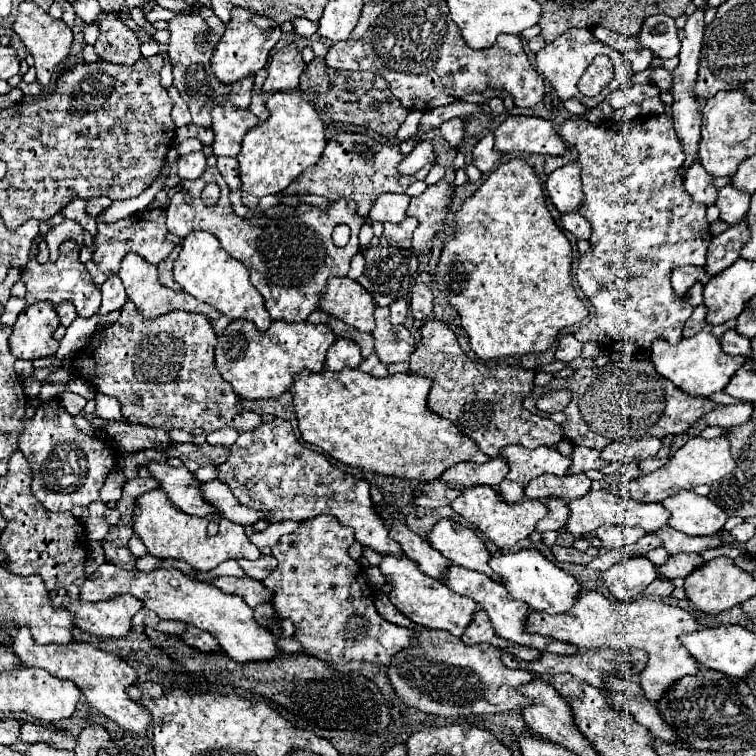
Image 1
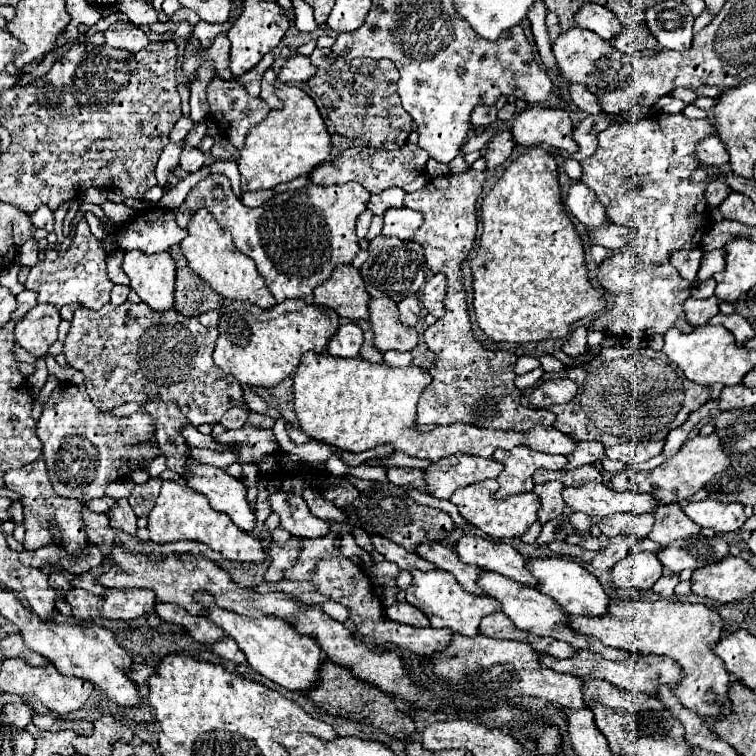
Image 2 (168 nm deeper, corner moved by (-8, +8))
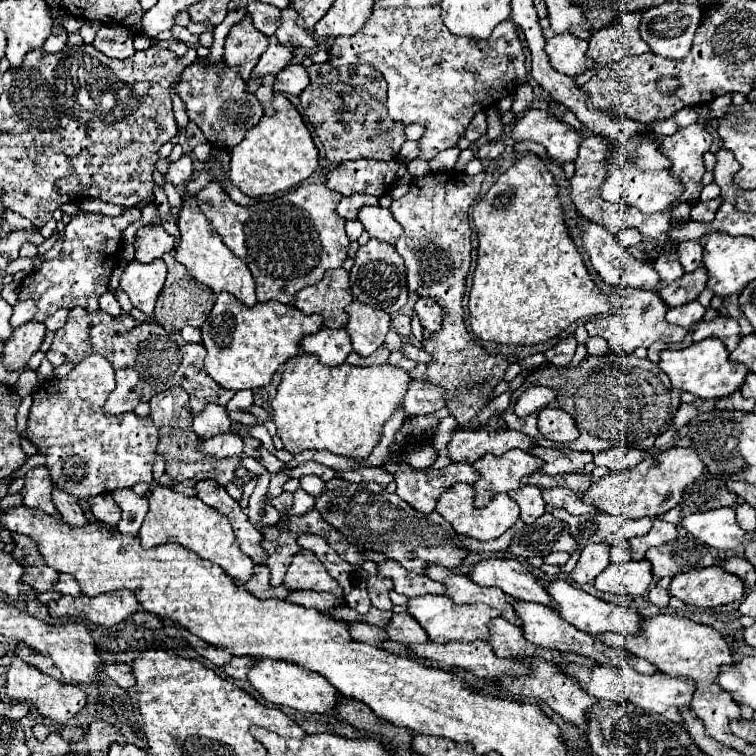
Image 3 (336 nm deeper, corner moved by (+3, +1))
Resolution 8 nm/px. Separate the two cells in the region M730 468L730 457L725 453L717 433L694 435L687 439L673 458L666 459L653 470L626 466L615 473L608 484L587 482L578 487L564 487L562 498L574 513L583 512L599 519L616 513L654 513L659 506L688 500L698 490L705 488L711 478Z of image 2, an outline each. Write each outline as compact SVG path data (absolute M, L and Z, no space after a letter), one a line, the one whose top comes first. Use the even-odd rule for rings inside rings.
M717 433L707 436L694 435L687 439L673 458L666 459L661 466L653 470L626 466L611 477L608 486L615 491L651 494L662 505L672 504L672 502L682 503L691 498L698 490L705 488L711 478L730 468L730 457L725 453L723 443Z
M587 482L578 487L564 487L563 501L573 512L583 512L590 517L606 518L616 513L654 513L662 503L646 493L615 491L602 482Z

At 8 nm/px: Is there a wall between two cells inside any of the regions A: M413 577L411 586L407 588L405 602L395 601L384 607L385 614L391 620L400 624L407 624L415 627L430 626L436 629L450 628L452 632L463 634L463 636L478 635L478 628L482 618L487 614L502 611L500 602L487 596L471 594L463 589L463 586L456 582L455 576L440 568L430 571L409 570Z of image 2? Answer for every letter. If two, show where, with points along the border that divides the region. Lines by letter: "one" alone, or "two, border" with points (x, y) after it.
A: two, border (406, 601), (414, 605), (428, 619), (430, 624)

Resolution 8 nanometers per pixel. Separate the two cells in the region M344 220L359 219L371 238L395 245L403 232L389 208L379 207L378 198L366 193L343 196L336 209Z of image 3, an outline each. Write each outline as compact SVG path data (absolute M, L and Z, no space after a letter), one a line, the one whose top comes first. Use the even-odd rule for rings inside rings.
M366 193L343 196L337 206L336 213L344 220L356 220L360 208L364 206L379 206L378 198L373 195L366 195Z
M364 206L360 208L357 219L364 226L365 233L368 233L371 238L391 245L395 245L398 237L403 232L403 228L394 219L389 208Z

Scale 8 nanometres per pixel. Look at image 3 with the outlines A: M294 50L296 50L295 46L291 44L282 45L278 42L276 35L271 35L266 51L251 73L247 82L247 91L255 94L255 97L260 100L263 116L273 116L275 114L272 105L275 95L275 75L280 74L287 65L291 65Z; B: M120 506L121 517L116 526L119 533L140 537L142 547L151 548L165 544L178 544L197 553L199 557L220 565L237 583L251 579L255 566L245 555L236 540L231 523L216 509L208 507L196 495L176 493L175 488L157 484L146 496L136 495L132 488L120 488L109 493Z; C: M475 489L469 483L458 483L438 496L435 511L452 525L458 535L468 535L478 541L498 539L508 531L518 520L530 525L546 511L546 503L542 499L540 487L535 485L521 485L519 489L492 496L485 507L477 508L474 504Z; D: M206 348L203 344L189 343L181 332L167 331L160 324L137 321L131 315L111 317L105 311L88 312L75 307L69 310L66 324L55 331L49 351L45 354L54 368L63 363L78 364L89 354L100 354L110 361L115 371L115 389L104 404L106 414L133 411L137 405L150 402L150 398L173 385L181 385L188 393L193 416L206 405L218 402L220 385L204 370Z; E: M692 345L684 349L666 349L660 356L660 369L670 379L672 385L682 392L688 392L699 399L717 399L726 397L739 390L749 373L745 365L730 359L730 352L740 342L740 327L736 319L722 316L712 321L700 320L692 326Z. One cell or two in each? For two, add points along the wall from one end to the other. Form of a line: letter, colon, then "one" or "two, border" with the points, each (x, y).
A: two, border (274, 76), (268, 73), (261, 80), (255, 93)
B: two, border (146, 495), (148, 507), (139, 526), (137, 536)
C: two, border (507, 493), (517, 505), (520, 519)
D: one
E: two, border (694, 343), (704, 338), (715, 337), (729, 352)

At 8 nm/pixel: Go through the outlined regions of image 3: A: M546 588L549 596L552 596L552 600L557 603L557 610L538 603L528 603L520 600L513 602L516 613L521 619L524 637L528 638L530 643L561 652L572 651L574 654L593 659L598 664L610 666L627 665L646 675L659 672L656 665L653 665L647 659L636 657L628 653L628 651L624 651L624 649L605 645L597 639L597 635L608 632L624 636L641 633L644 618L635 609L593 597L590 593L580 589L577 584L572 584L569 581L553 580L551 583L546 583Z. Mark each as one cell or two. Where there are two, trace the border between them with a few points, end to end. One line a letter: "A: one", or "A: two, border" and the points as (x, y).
A: two, border (557, 610), (569, 623), (580, 630), (596, 636)

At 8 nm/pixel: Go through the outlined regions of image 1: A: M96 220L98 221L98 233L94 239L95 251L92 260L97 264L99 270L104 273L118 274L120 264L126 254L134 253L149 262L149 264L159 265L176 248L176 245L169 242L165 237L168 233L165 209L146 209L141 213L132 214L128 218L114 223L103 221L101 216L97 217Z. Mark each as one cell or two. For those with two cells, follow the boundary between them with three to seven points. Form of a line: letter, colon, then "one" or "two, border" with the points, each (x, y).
A: one

